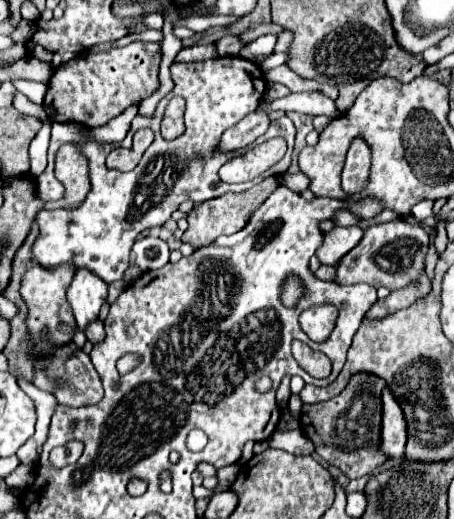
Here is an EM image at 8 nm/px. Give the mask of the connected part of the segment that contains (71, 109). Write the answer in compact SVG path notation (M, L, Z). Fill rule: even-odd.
M136 42L106 52L78 56L52 74L42 106L52 122L78 122L92 128L104 126L130 104L148 98L158 88L158 64L158 42L146 46Z

